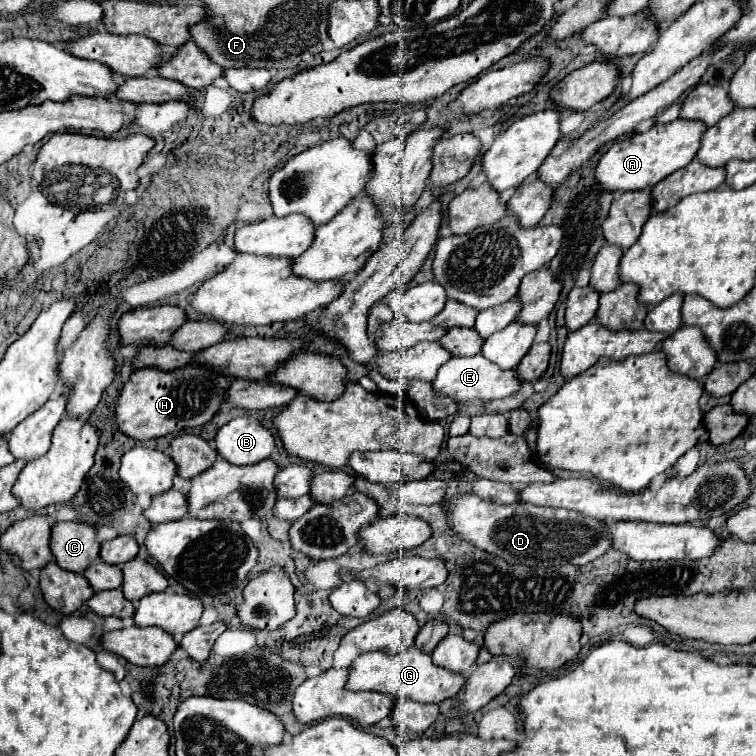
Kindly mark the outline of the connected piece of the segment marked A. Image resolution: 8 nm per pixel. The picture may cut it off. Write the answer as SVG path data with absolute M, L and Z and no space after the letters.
M676 119L662 127L652 127L646 133L636 133L630 139L616 141L598 161L596 165L596 183L604 191L642 191L644 187L654 187L658 181L668 177L670 173L686 167L698 147L700 137L706 127L698 127L698 123L686 123L686 119Z

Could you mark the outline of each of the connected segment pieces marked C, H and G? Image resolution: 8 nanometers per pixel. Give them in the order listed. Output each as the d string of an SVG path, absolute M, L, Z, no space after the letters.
M68 521L52 525L50 549L58 567L82 573L88 565L98 561L100 545L96 543L94 527L78 521Z
M192 363L166 373L158 369L138 369L130 375L128 383L122 387L116 399L116 425L124 435L138 441L176 433L186 427L200 427L210 417L214 417L218 407L224 403L224 395L230 383L230 377Z
M414 645L398 655L386 653L362 653L358 655L348 673L346 689L348 691L378 691L390 697L406 697L416 703L442 703L448 697L454 697L464 685L464 675L454 675L442 667L434 667L430 655L418 651Z

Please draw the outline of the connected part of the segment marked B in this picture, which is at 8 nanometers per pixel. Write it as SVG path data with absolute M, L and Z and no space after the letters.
M238 417L216 433L216 451L232 465L254 465L274 451L272 433L254 417Z

